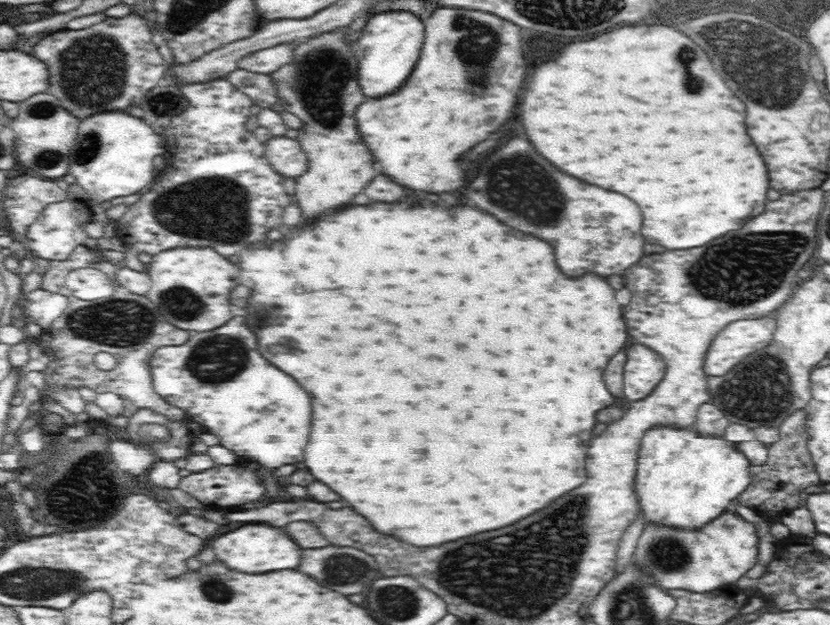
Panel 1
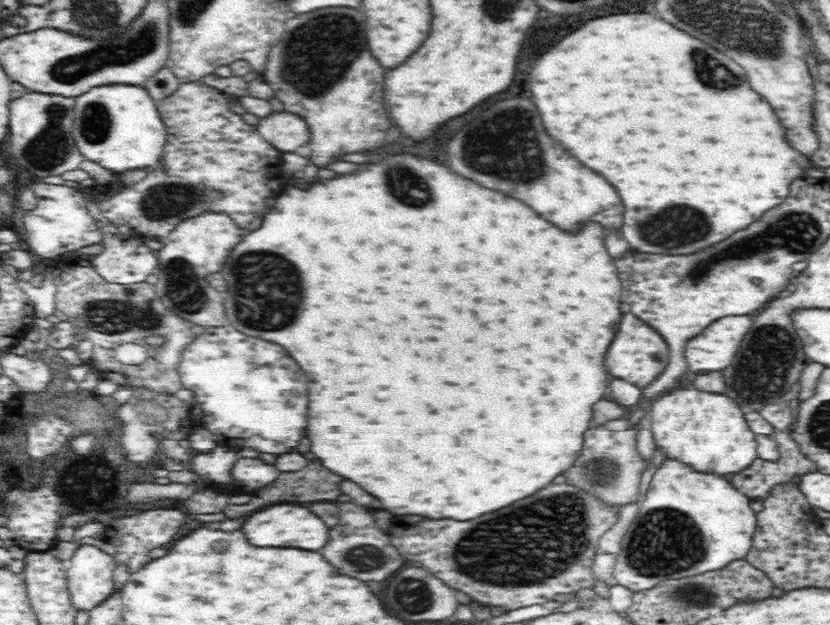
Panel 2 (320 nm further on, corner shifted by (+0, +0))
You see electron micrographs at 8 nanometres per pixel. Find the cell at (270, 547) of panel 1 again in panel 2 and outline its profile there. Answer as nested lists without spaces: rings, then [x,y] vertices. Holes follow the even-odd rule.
[[[276,504],[252,514],[242,528],[254,546],[290,546],[302,550],[320,550],[328,538],[328,526],[317,514],[296,504]]]

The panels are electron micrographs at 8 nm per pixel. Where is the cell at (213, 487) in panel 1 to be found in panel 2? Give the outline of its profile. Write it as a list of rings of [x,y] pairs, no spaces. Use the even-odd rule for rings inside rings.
[[[240,458],[232,470],[234,486],[242,488],[244,492],[254,492],[256,488],[268,486],[280,476],[276,466],[266,464],[260,458]]]

